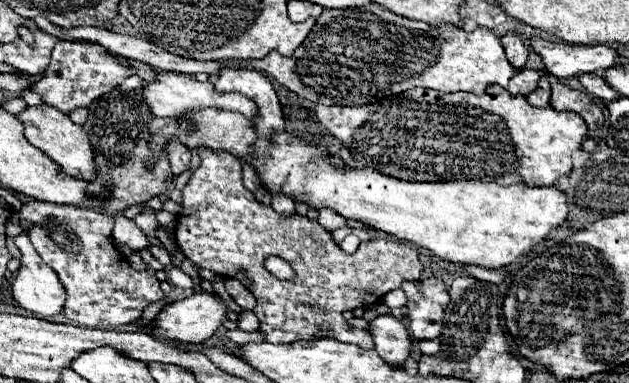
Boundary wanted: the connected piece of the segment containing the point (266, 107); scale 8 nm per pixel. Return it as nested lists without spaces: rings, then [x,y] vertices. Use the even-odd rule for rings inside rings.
[[[223,68],[217,82],[217,92],[239,92],[251,98],[259,106],[261,118],[257,118],[257,136],[271,138],[271,134],[285,130],[283,110],[277,98],[277,92],[269,78],[257,70],[243,68]]]

